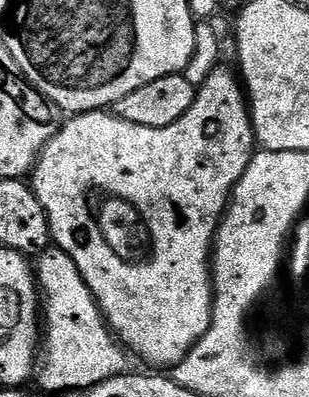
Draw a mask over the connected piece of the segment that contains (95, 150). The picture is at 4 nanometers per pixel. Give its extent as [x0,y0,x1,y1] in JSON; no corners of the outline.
[32,67,255,367]

